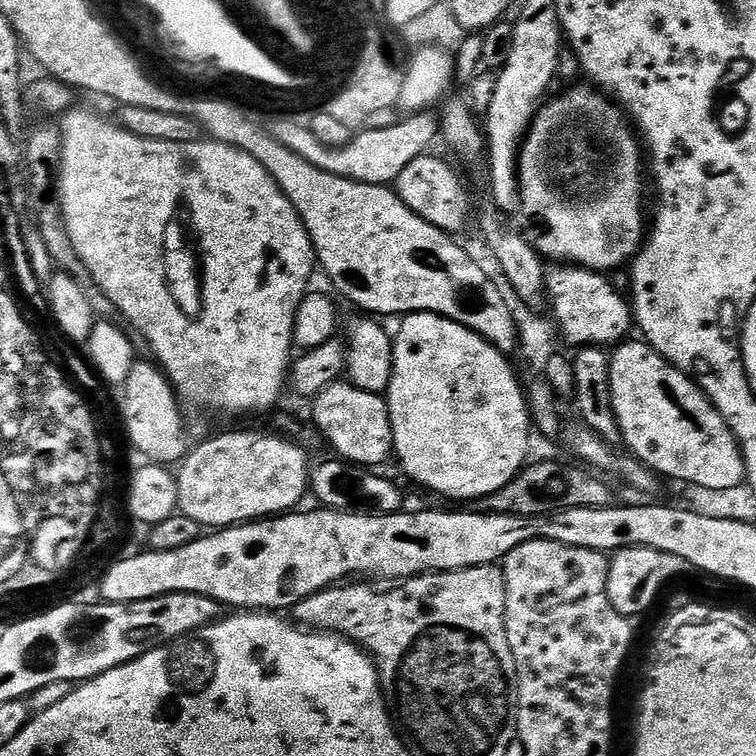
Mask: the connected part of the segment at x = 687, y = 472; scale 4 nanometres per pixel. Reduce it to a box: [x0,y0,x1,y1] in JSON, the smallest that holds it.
[610,339,746,490]

